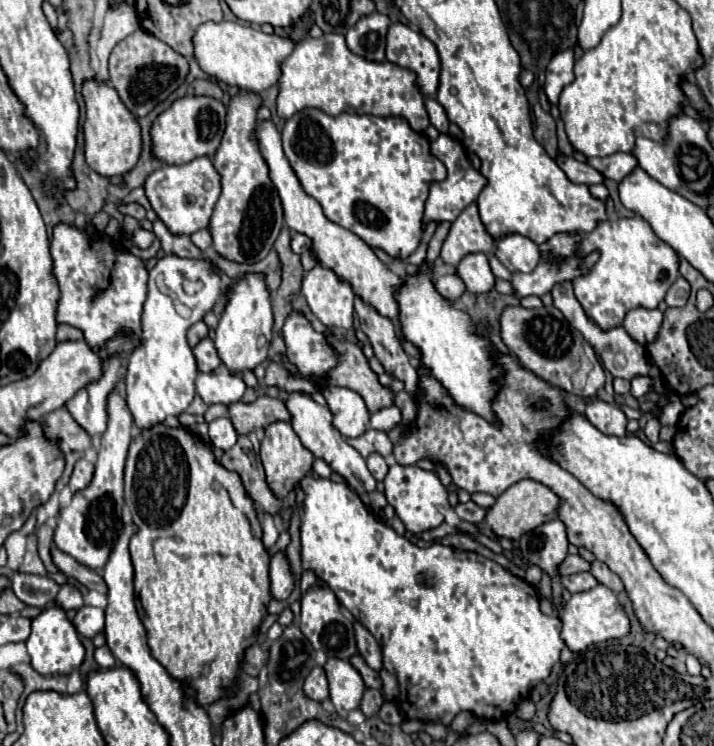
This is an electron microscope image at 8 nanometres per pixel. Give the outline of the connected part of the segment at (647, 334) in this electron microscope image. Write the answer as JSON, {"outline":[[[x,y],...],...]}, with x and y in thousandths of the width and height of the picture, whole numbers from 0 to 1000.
{"outline":[[[885,414],[885,420],[880,420],[874,428],[877,446],[899,465],[908,465],[910,460],[919,457],[924,438],[927,438],[924,414]]]}

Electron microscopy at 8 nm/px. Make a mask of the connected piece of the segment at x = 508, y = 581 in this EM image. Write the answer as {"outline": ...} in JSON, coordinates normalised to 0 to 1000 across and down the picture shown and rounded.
{"outline":[[[426,639],[420,646],[420,654],[424,654],[429,666],[423,674],[423,701],[420,701],[420,747],[423,747],[423,763],[426,765],[440,765],[445,776],[451,776],[473,800],[473,806],[493,822],[493,827],[507,835],[529,859],[538,881],[538,897],[549,902],[557,910],[560,918],[560,932],[557,932],[557,948],[566,953],[571,964],[613,964],[622,956],[644,956],[644,953],[658,953],[672,964],[706,964],[714,953],[720,953],[720,945],[728,940],[728,934],[737,934],[739,926],[762,913],[770,905],[773,891],[782,886],[784,873],[790,867],[790,859],[782,851],[782,838],[784,830],[779,824],[765,827],[756,819],[756,804],[751,798],[751,790],[737,782],[734,776],[725,776],[723,771],[711,768],[703,757],[664,741],[664,739],[639,739],[633,733],[622,731],[602,731],[602,733],[583,733],[574,728],[569,720],[560,720],[549,706],[543,706],[532,698],[521,685],[513,682],[513,677],[504,672],[504,666],[482,647],[468,647],[462,642],[451,639]]]}

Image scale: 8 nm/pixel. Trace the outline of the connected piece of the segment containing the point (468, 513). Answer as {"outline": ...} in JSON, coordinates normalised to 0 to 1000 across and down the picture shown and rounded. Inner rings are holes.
{"outline":[[[655,672],[650,677],[644,674],[636,685],[639,685],[644,696],[658,698],[658,701],[675,701],[678,698],[678,690],[681,690],[681,682],[669,680],[664,672]]]}

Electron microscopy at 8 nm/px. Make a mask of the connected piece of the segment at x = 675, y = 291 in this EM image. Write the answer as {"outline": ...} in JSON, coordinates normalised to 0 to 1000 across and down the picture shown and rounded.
{"outline":[[[955,371],[938,385],[938,390],[936,390],[938,395],[933,398],[933,409],[958,409],[961,406],[961,401],[964,401],[964,393],[966,393],[966,382],[964,382],[964,377],[958,377]]]}

